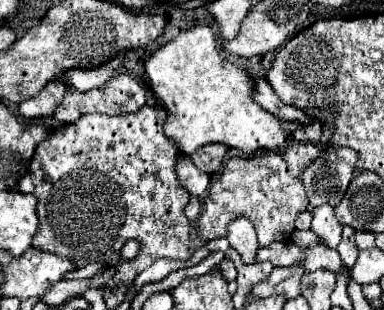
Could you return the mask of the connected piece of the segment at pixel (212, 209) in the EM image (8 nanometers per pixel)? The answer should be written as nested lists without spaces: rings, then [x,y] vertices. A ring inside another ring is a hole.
[[[300,143],[278,147],[272,151],[262,151],[250,159],[232,157],[226,161],[220,179],[210,187],[208,197],[202,205],[202,211],[196,219],[196,235],[208,243],[218,237],[226,237],[228,225],[234,217],[248,217],[258,233],[260,247],[266,247],[274,241],[290,241],[294,233],[294,223],[300,213],[308,207],[308,197],[300,181],[300,173],[316,161],[320,149],[316,143]]]

